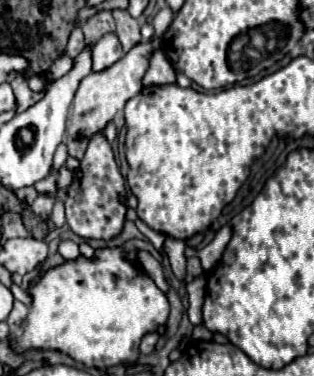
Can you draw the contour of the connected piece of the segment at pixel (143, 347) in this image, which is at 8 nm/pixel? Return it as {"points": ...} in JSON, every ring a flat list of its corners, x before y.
{"points":[[148,333,142,337,140,343,140,351,142,354,148,355,155,350,156,341,158,341,158,333]]}

